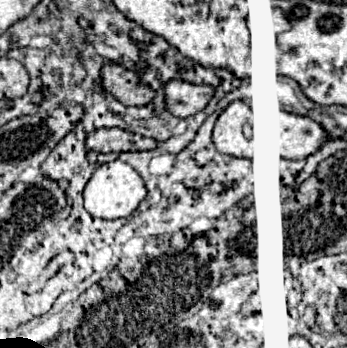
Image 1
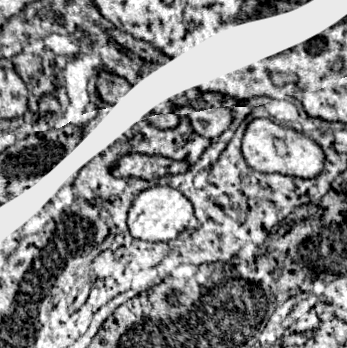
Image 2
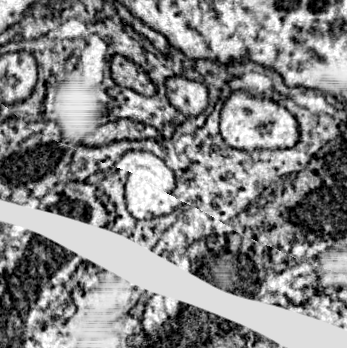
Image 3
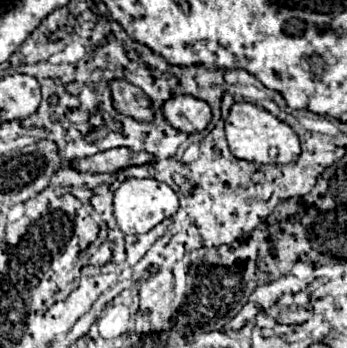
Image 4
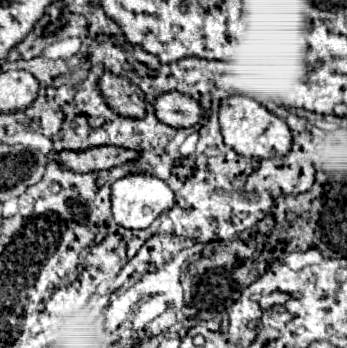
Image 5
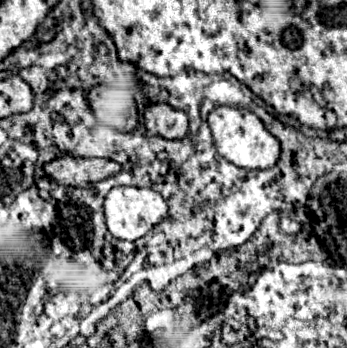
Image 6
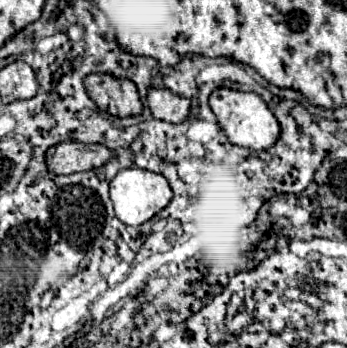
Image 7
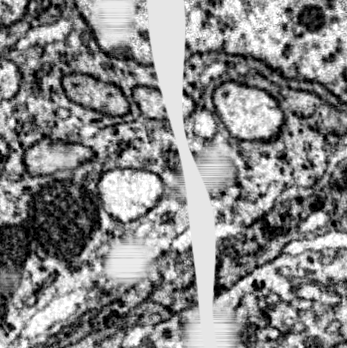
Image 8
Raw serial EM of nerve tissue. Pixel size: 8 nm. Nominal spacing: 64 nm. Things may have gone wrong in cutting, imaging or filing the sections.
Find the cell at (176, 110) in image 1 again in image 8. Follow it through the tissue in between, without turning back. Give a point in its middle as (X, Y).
(155, 105)

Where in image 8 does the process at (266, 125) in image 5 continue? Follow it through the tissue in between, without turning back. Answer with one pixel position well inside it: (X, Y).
(251, 115)

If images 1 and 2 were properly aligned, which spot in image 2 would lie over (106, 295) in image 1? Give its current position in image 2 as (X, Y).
(142, 313)

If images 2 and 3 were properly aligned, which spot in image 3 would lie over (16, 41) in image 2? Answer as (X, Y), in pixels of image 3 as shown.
(37, 29)

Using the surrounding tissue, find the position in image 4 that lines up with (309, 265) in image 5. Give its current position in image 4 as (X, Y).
(312, 268)

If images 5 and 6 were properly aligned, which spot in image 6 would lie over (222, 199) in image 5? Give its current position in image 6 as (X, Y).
(216, 214)

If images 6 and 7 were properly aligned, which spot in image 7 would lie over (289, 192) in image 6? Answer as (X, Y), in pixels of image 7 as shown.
(295, 176)

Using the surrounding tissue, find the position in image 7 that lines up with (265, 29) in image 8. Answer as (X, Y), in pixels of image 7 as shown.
(251, 30)

